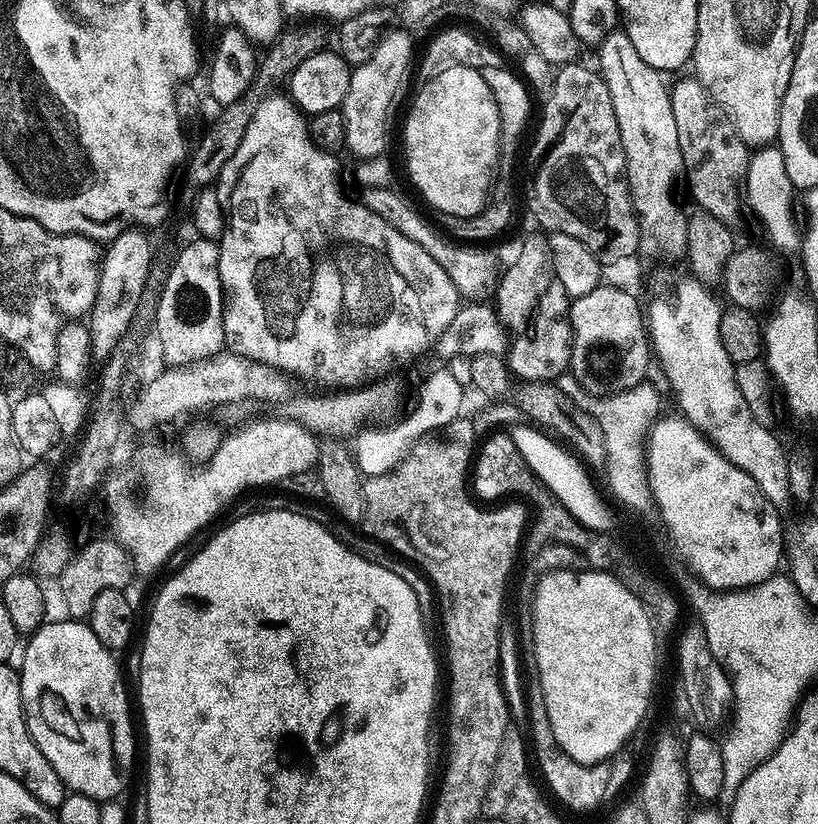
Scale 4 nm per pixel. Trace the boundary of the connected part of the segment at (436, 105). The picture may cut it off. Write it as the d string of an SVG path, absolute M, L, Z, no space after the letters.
M466 65L445 70L432 81L419 85L420 93L412 100L412 109L404 120L404 156L408 159L408 172L418 191L432 208L444 216L476 216L490 199L490 189L497 171L499 148L499 114L482 78L480 68Z

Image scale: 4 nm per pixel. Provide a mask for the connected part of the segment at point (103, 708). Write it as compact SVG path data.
M71 618L63 619L56 620L53 624L51 622L41 624L36 632L27 637L28 645L25 648L23 645L24 661L18 664L18 675L20 677L20 693L24 703L24 717L38 750L42 750L42 754L46 754L46 762L50 762L50 766L54 766L54 774L58 774L58 778L62 778L68 792L86 794L86 798L94 798L101 802L112 802L123 794L124 787L128 784L128 775L132 772L132 763L136 760L136 736L132 733L134 712L133 709L132 712L128 709L128 692L124 689L124 680L120 677L119 666L116 665L117 657L106 646L102 646L102 642L98 642L98 634L94 634L94 630L89 628L87 623Z

